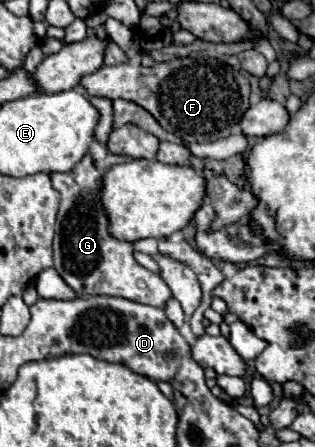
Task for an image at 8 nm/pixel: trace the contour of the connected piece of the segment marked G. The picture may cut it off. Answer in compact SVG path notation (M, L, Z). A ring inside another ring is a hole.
M86 154L74 170L52 174L52 186L60 192L60 212L54 236L54 268L64 282L80 296L120 296L162 308L166 300L172 298L166 282L134 260L134 246L130 242L116 240L108 232L108 216L100 202L102 174L94 166L90 154Z

